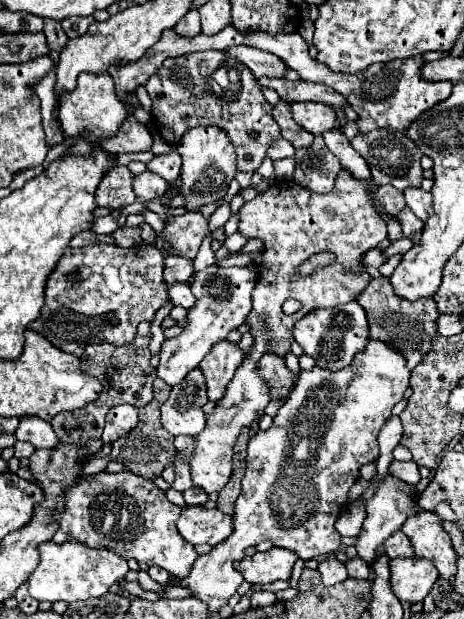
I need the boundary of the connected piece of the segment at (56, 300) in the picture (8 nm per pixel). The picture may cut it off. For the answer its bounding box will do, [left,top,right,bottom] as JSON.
[30,211,208,357]

